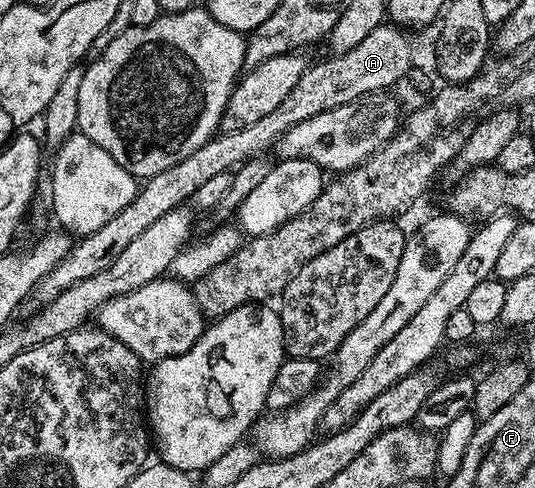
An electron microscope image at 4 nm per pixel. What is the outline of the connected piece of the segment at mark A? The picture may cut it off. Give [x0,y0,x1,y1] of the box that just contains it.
[26,21,413,313]

